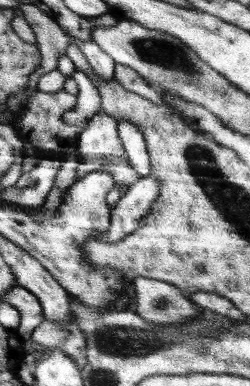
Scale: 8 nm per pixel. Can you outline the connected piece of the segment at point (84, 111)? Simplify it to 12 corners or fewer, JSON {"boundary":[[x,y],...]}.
{"boundary":[[81,70],[78,102],[62,115],[68,124],[85,126],[101,110],[99,90]]}

